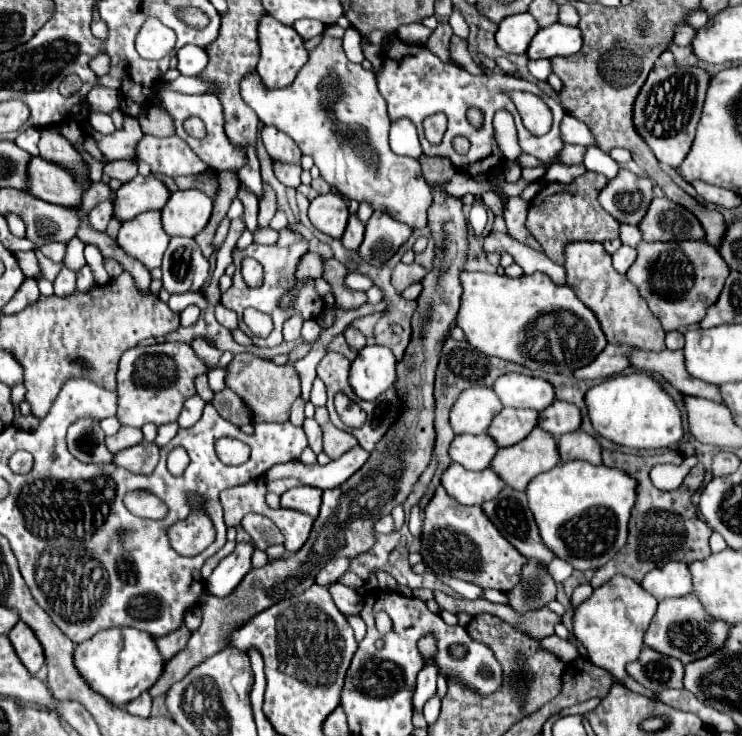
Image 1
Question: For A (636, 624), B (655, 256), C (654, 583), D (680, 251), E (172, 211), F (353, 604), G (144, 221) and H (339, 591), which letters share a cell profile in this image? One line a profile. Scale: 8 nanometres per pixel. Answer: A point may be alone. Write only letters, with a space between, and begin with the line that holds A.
A
B D
C
E
F H
G

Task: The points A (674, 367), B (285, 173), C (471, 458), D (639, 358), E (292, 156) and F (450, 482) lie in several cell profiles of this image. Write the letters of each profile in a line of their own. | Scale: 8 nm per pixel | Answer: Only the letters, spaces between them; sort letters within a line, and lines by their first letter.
A D
B
C
E
F

